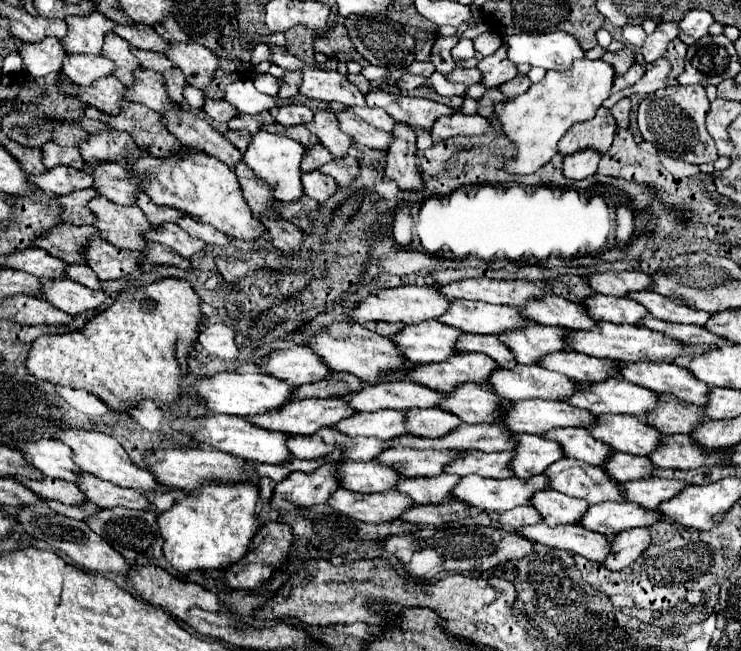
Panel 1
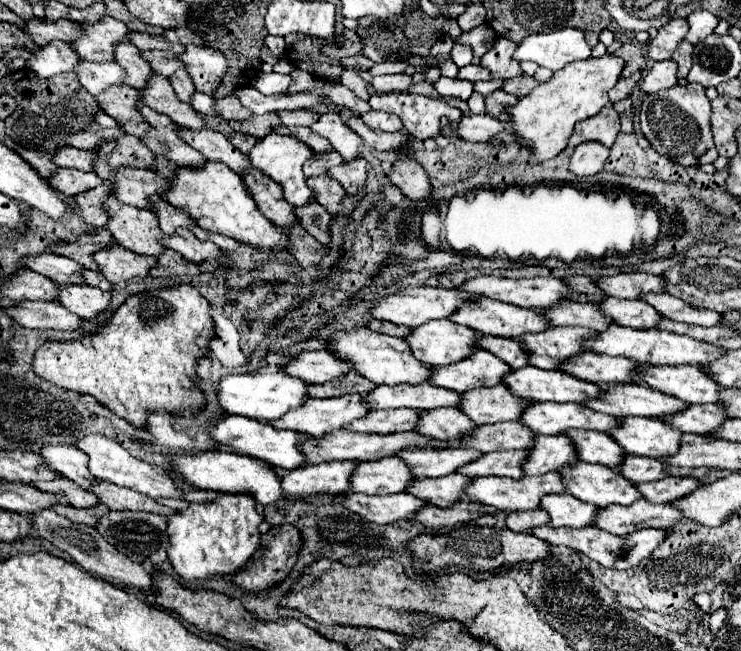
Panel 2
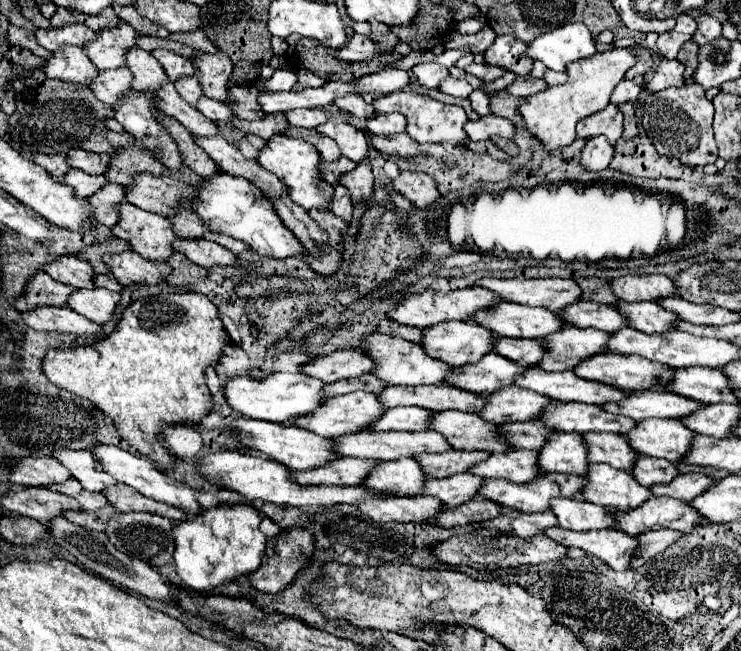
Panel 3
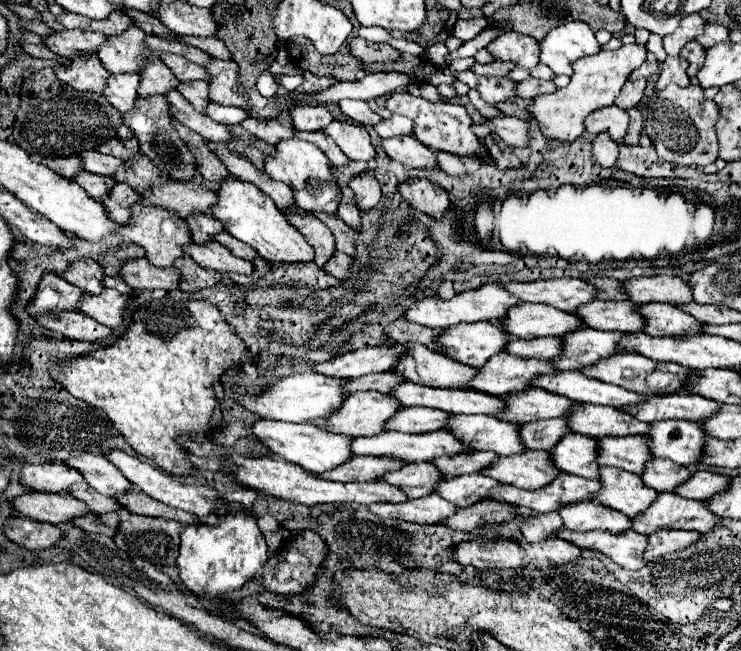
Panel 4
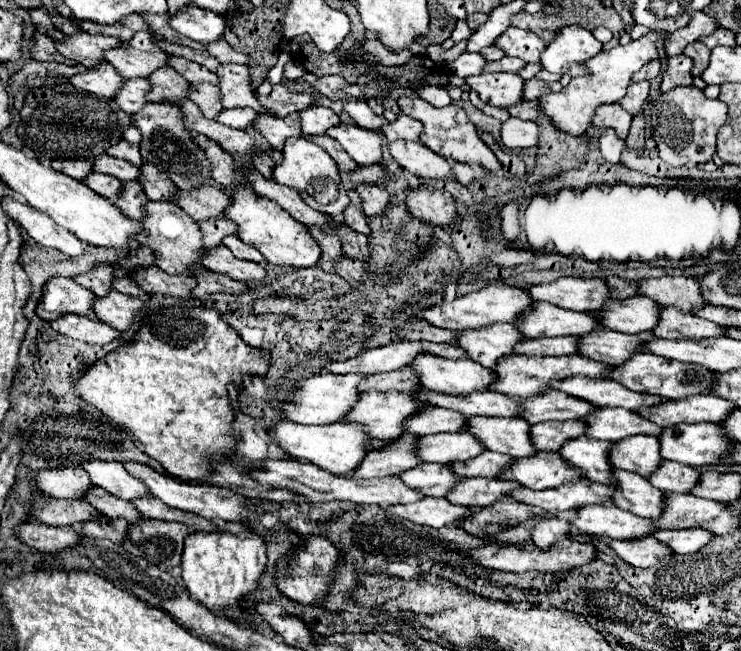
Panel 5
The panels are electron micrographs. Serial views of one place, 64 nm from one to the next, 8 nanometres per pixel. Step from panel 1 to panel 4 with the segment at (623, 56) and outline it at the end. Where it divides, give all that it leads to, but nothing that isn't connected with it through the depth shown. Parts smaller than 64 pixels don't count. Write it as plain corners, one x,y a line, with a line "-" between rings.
648,52
644,64
642,64
640,68
636,68
636,70
630,74
630,80
636,80
636,78
640,78
640,76
642,76
642,78
650,78
650,76
654,76
658,70
660,70
660,68
658,68
656,56
654,56
652,52

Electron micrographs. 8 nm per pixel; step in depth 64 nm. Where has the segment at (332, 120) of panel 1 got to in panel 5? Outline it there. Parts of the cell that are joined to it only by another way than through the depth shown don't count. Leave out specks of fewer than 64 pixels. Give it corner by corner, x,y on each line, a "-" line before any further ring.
338,124
328,128
328,136
332,136
360,166
378,164
382,158
382,136
378,132
370,132
354,124

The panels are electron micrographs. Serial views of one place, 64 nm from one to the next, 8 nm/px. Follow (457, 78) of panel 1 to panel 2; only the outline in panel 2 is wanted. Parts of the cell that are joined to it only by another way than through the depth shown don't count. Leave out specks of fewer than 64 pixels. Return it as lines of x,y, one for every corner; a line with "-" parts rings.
470,64
470,66
460,68
456,78
460,78
460,80
468,80
468,82
478,82
478,80
488,80
488,76
490,76
490,72
488,72
488,70
480,68
480,66
472,66
472,64

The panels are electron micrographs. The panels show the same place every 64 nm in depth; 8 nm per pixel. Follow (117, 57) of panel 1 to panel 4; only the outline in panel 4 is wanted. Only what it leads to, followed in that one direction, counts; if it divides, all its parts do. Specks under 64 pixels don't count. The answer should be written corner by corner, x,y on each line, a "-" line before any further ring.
148,56
146,64
140,68
140,96
154,96
154,94
166,94
170,88
178,88
180,80
176,80
166,64
162,64
160,58

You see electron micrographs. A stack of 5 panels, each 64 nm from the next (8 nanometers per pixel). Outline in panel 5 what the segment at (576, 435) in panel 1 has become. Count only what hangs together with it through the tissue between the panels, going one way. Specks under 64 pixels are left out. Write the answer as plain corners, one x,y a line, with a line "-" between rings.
628,436
614,442
608,452
608,462
614,468
650,476
660,466
660,444
656,436

